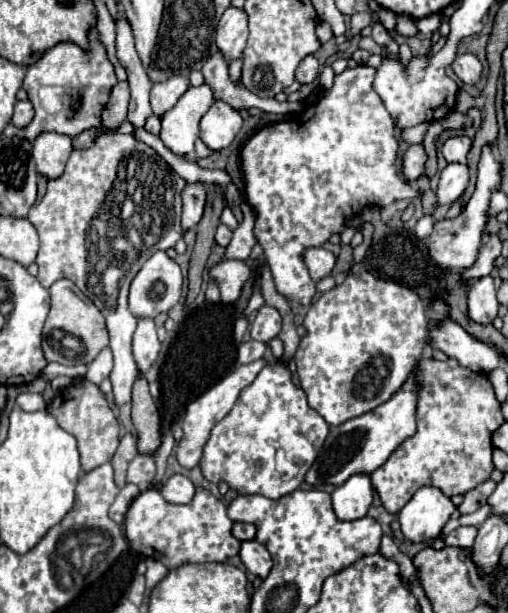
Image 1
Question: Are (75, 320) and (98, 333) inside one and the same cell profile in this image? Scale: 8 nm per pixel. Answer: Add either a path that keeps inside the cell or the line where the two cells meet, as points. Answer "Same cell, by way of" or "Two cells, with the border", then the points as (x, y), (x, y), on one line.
Same cell, by way of (88, 324)

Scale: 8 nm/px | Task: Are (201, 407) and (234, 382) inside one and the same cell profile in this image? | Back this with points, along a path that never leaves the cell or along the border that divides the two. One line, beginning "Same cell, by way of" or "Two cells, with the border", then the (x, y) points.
Same cell, by way of (218, 396)

